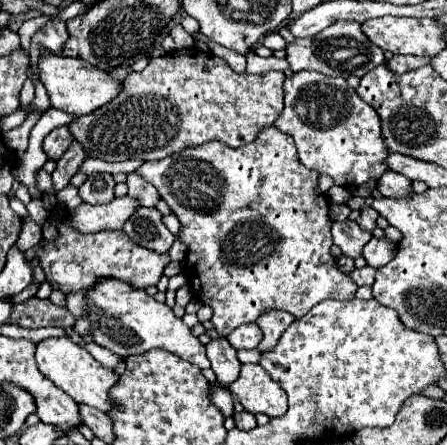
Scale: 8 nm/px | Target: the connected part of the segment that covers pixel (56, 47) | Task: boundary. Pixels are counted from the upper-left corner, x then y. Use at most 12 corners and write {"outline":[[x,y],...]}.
{"outline":[[46,23],[32,37],[30,61],[36,75],[40,49],[60,53],[68,41],[66,23]]}

